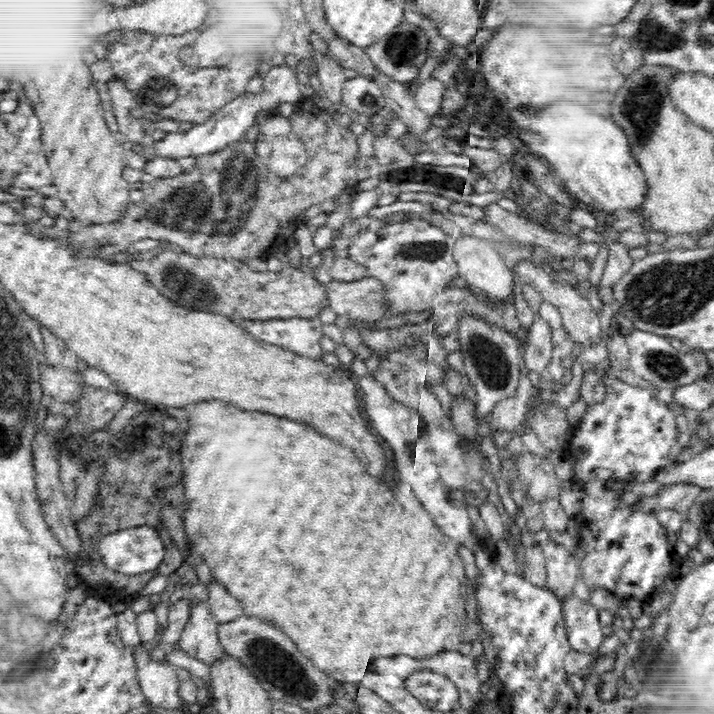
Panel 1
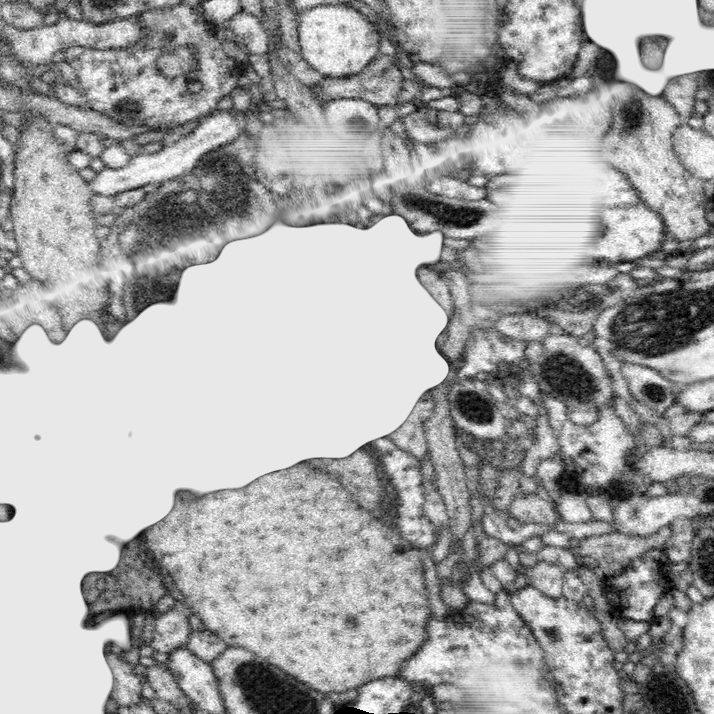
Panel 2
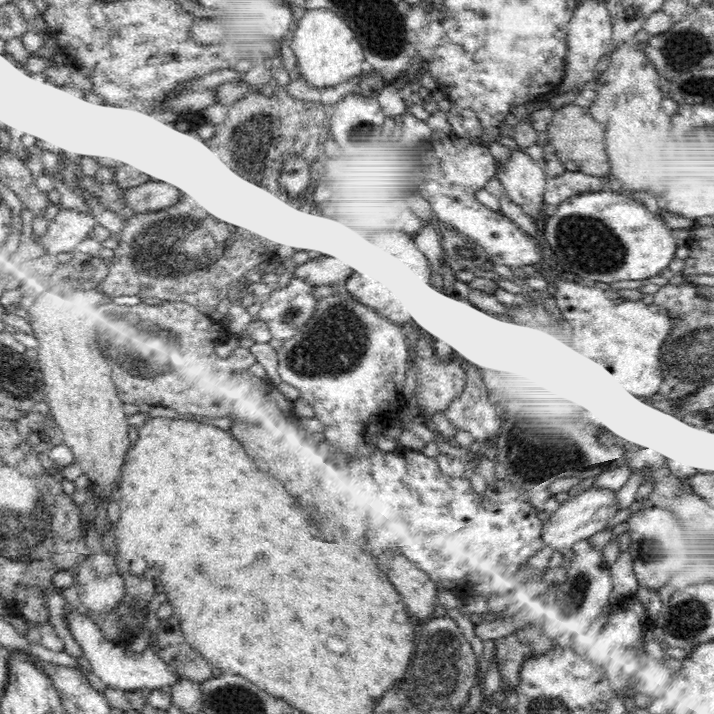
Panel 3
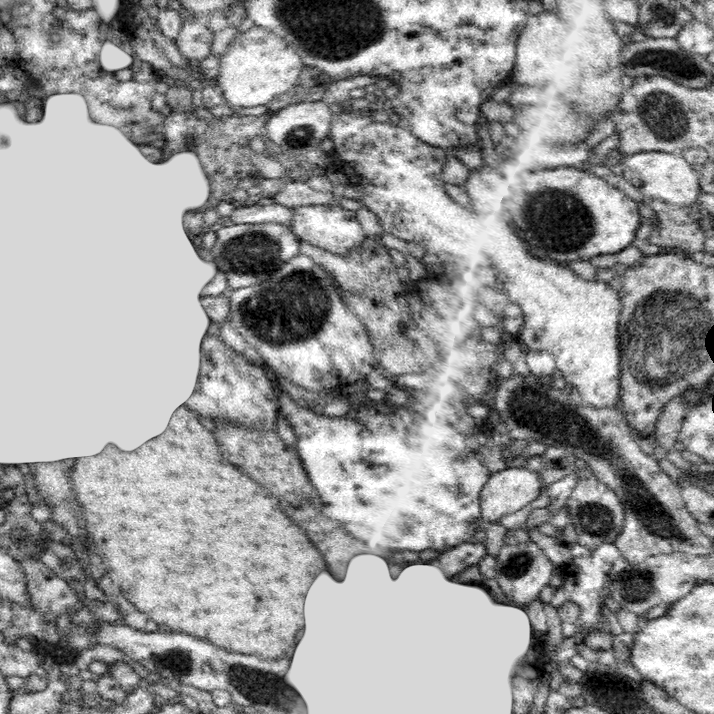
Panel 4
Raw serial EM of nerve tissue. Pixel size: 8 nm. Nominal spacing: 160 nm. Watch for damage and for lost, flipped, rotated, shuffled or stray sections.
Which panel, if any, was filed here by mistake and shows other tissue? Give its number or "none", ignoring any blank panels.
none

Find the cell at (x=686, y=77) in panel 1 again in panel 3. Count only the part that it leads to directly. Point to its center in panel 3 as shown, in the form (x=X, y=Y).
(x=689, y=196)

